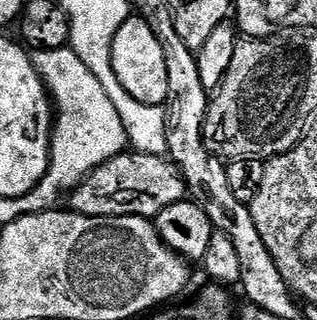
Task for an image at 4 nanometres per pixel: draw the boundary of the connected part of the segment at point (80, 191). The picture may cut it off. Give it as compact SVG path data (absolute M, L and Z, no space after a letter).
M124 151L101 163L69 193L70 212L86 217L146 217L154 219L165 207L188 196L179 166L166 156Z

